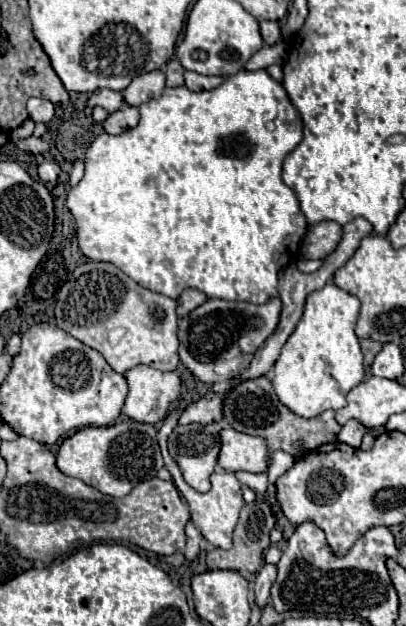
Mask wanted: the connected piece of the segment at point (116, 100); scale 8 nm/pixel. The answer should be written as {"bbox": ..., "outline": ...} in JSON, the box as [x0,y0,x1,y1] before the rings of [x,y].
{"bbox":[87,90,123,114],"outline":[[[97,90],[97,92],[93,92],[89,96],[87,106],[89,108],[101,106],[111,114],[111,112],[117,112],[123,106],[123,94],[121,92],[113,92],[113,90]]]}

